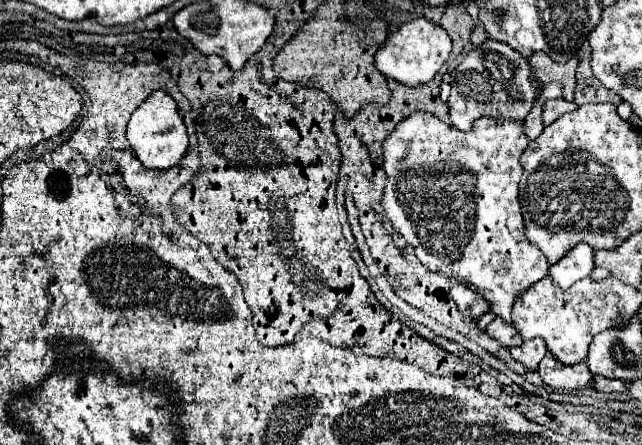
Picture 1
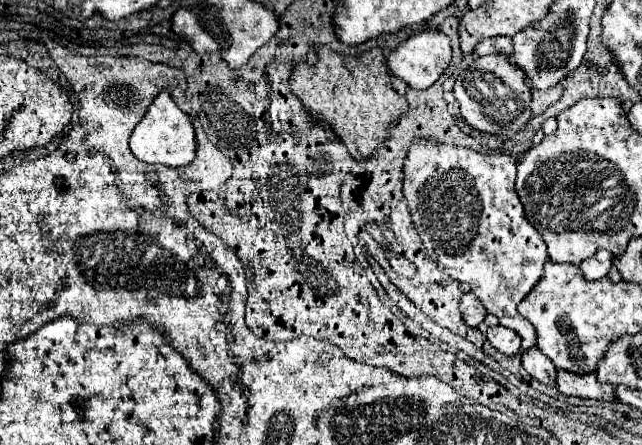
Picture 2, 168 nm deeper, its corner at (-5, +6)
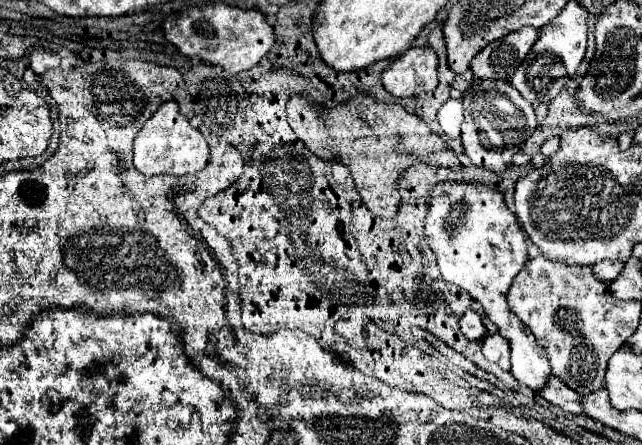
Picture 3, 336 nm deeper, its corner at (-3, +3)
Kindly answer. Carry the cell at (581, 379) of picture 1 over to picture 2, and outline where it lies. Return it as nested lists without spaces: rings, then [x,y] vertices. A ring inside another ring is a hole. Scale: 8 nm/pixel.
[[[558,369],[558,391],[564,395],[576,395],[586,399],[602,399],[602,401],[614,401],[614,387],[602,385],[594,373],[564,373]]]

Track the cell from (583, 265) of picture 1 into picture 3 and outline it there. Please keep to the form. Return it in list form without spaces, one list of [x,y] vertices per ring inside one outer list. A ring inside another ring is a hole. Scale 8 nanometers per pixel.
[[[604,260],[604,262],[592,266],[596,278],[600,278],[602,282],[606,282],[606,280],[616,280],[618,274],[622,272],[622,268],[624,268],[624,264],[618,262],[618,260]]]

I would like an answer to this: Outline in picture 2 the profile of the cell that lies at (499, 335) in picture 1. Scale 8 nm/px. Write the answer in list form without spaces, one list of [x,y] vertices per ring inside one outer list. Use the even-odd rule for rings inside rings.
[[[502,325],[490,327],[488,333],[486,333],[486,337],[504,355],[516,355],[518,353],[518,345],[522,343],[522,341],[518,341],[518,333],[514,333],[512,329],[506,329]]]

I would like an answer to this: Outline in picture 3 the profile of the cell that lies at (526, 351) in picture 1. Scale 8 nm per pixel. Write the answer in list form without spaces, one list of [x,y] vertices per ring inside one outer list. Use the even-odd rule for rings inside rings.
[[[552,376],[552,378],[548,380],[548,384],[544,386],[542,396],[544,396],[550,404],[562,408],[564,412],[570,412],[570,414],[574,414],[574,416],[586,416],[586,412],[584,412],[584,408],[582,408],[582,396],[580,396],[578,392],[574,392],[572,388],[568,388],[568,386],[566,386],[560,378],[556,378],[556,376]]]

